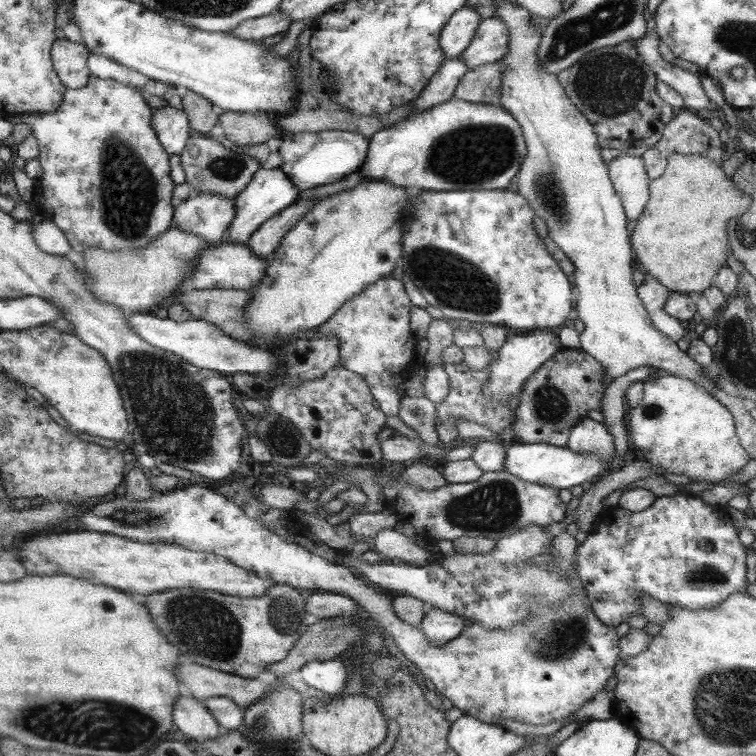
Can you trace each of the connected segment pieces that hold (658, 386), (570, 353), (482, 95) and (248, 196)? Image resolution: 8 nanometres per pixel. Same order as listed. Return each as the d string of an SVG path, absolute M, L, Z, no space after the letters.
M668 375L644 382L640 404L628 410L628 439L638 457L646 458L666 469L668 473L685 474L697 481L719 484L738 472L748 462L748 452L741 445L733 413L718 399L713 398L701 384L692 379Z
M562 346L549 358L521 391L520 404L515 410L515 422L511 425L518 443L550 443L566 447L570 433L578 421L588 416L588 410L602 412L605 402L604 366L593 355L582 349Z
M502 60L494 64L468 69L455 89L454 97L473 103L501 104Z
M262 167L257 173L254 173L253 180L249 182L245 190L234 198L237 213L225 236L232 244L247 245L252 233L256 232L258 227L269 218L272 218L274 214L278 214L280 210L294 204L300 192L301 190L294 186L294 183L290 181L290 178L280 167L272 169Z

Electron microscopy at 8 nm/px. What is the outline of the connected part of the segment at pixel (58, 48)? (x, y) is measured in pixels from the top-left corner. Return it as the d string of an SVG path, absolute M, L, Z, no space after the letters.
M59 39L53 45L53 66L61 81L70 89L78 90L89 84L92 75L86 66L88 48L83 44L74 44L66 39Z

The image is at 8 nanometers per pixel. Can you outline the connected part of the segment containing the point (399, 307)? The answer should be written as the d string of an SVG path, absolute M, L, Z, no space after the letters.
M392 276L382 278L373 285L370 285L364 293L360 293L353 300L346 301L334 317L314 333L312 338L332 333L338 337L339 346L339 365L361 376L368 384L373 399L380 403L380 410L384 414L397 414L400 409L400 370L404 370L404 346L406 344L414 344L416 346L416 338L410 330L410 298L404 292L404 286L400 280L396 280Z

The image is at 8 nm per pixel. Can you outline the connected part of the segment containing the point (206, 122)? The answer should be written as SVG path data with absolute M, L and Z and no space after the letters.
M182 90L182 104L192 131L210 136L210 130L219 123L219 116L214 112L213 104L188 90Z

